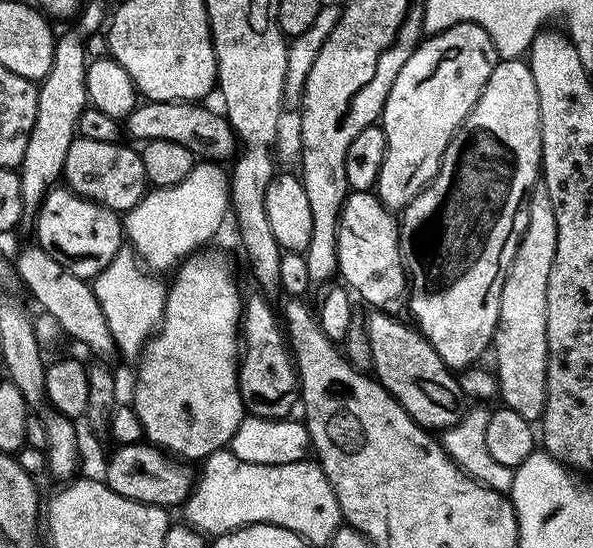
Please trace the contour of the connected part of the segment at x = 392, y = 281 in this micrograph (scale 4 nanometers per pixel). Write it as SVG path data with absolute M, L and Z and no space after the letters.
M351 192L338 220L338 272L341 280L371 305L371 310L390 311L393 305L407 300L408 276L398 243L395 214L373 192Z

